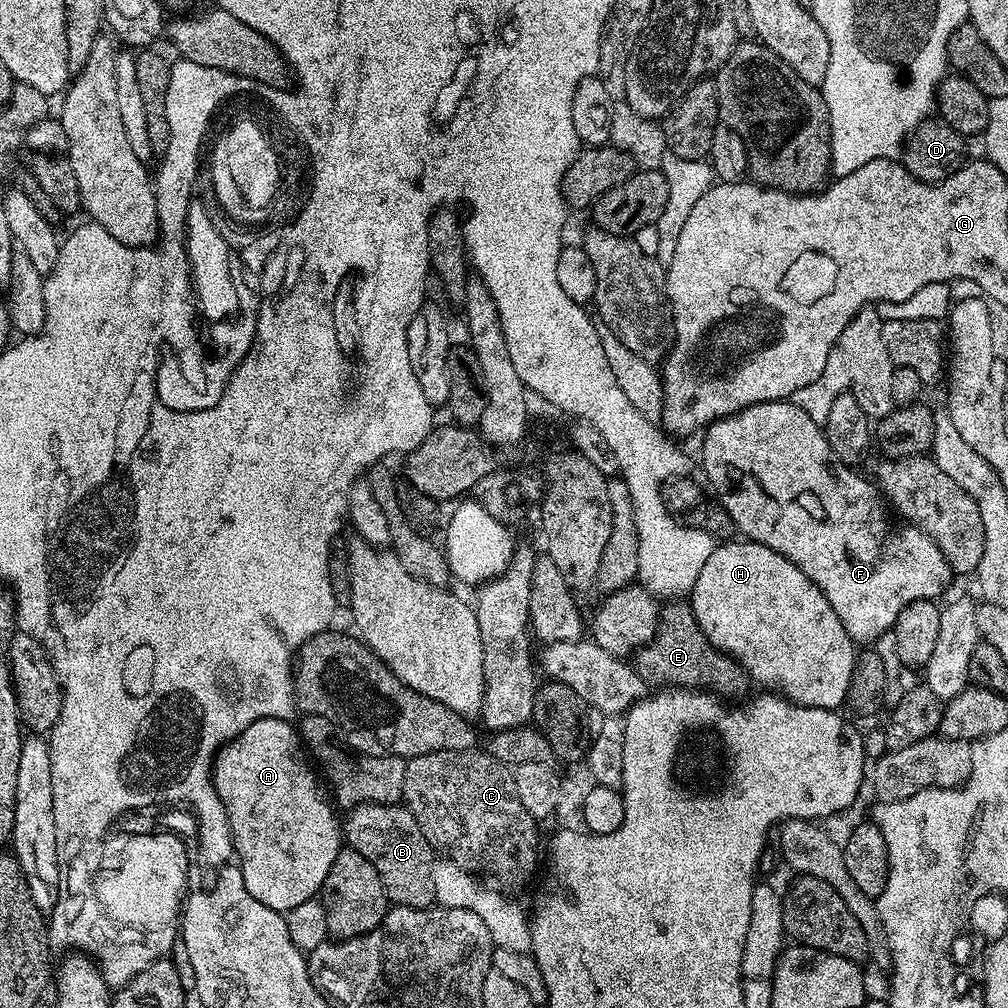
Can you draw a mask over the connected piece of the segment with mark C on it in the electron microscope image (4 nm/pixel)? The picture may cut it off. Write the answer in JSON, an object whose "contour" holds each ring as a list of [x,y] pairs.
{"contour":[[[445,750],[443,752],[427,752],[421,756],[413,756],[406,763],[406,782],[404,783],[403,803],[414,814],[414,818],[418,822],[421,830],[427,834],[431,840],[433,849],[437,853],[445,852],[449,856],[447,858],[453,865],[463,868],[465,871],[473,874],[483,874],[493,876],[496,880],[501,880],[508,888],[520,888],[532,875],[536,872],[536,859],[542,856],[542,840],[540,844],[540,832],[536,829],[538,824],[537,817],[532,816],[526,810],[526,806],[522,806],[522,802],[518,802],[518,786],[514,786],[514,778],[512,777],[513,769],[509,765],[504,764],[501,760],[497,760],[495,756],[487,751],[481,750],[465,750],[463,752],[453,752]]]}

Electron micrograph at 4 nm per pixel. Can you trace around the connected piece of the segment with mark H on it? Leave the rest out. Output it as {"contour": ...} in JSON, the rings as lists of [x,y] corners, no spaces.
{"contour":[[[753,540],[741,541],[741,544],[724,542],[717,546],[710,558],[706,558],[698,582],[694,582],[690,603],[702,634],[710,638],[715,648],[734,657],[755,683],[757,680],[764,684],[760,686],[785,700],[807,708],[839,709],[839,704],[843,705],[848,698],[850,674],[858,651],[850,634],[846,634],[846,626],[838,622],[838,614],[834,614],[834,606],[826,602],[822,590],[818,590],[794,562]]]}

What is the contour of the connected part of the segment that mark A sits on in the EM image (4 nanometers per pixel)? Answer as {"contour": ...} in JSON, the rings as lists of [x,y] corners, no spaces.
{"contour":[[[274,718],[246,726],[242,734],[228,741],[217,752],[212,781],[230,818],[232,846],[246,882],[246,890],[250,890],[250,894],[254,894],[262,906],[270,906],[270,910],[281,914],[287,914],[294,906],[302,906],[302,902],[313,899],[326,882],[326,874],[330,874],[334,858],[340,853],[342,824],[339,819],[336,821],[337,809],[302,747],[299,731],[289,721]]]}

